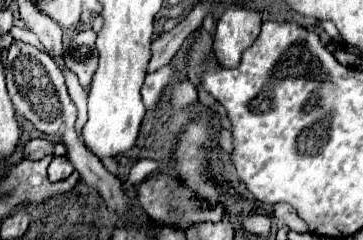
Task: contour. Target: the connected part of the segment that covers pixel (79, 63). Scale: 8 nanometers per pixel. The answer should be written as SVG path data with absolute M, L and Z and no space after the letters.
M80 32L64 52L64 64L78 76L82 88L86 88L98 68L98 50L96 50L96 32Z

